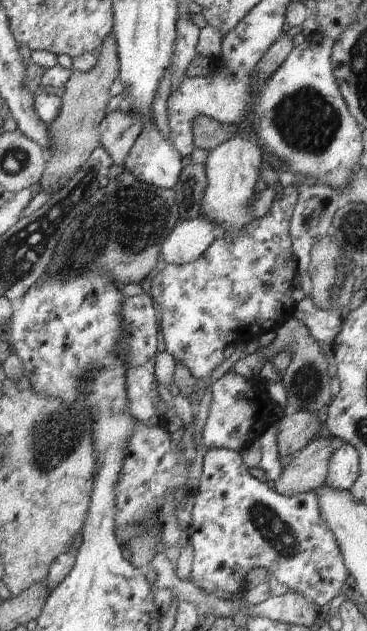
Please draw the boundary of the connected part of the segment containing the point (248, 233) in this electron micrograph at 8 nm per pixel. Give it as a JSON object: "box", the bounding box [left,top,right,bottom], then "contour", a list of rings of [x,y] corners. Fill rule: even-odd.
{"box":[150,185,299,379],"contour":[[[295,185],[291,187],[279,187],[275,195],[275,201],[269,209],[269,213],[264,217],[254,218],[251,223],[243,225],[243,229],[239,231],[226,231],[218,235],[218,239],[215,239],[214,243],[211,243],[210,247],[197,259],[189,264],[184,265],[174,265],[173,263],[167,263],[166,267],[158,271],[158,273],[151,279],[150,283],[150,298],[154,302],[155,306],[158,308],[159,314],[159,325],[161,326],[161,333],[165,339],[165,347],[167,348],[166,353],[169,353],[178,363],[185,365],[186,369],[189,369],[193,379],[206,379],[211,376],[211,373],[217,369],[218,366],[227,365],[224,360],[224,351],[226,347],[235,345],[244,345],[245,343],[258,339],[260,335],[268,332],[275,331],[277,328],[284,325],[287,321],[294,317],[296,304],[292,299],[293,291],[296,289],[294,285],[294,279],[297,274],[298,260],[294,255],[292,249],[292,242],[289,233],[291,217],[293,216],[293,211],[297,201],[299,199],[299,191]]]}

